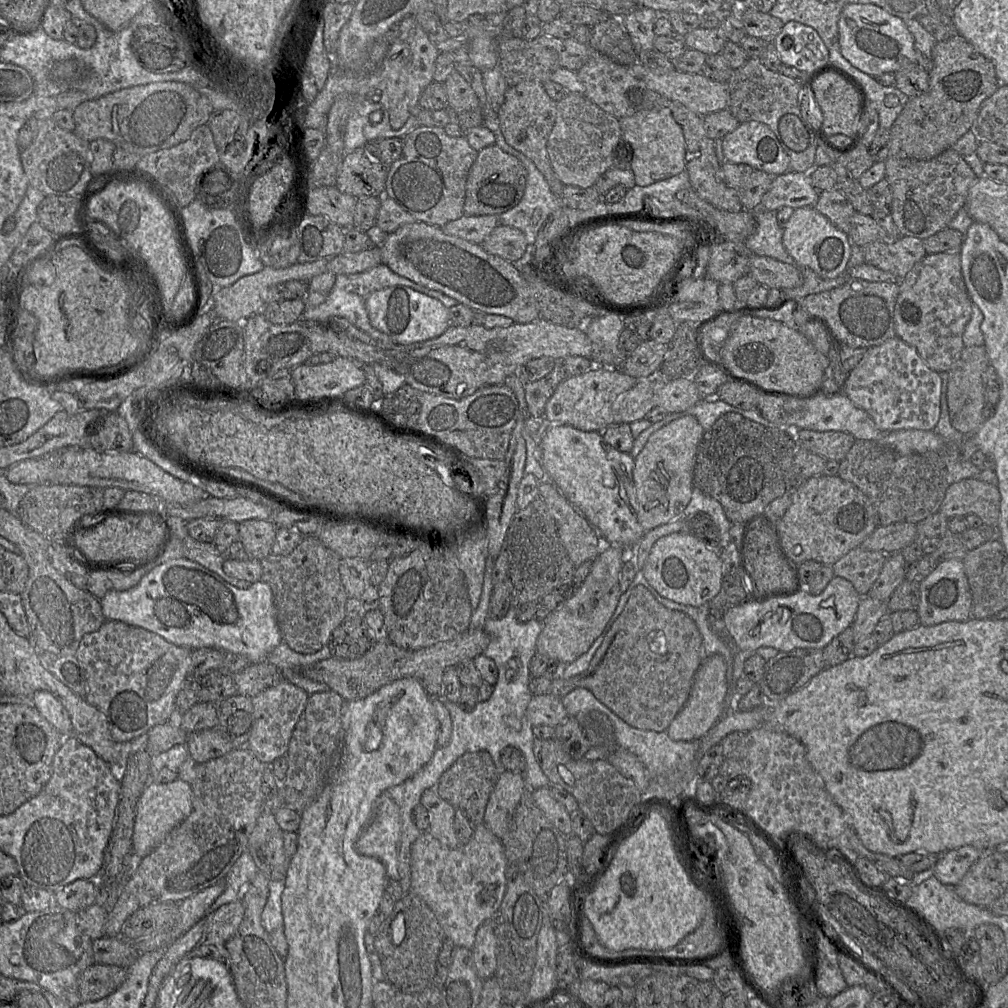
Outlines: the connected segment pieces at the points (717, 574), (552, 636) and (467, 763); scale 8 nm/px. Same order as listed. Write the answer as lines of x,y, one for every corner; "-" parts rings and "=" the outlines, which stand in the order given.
687,532
673,533
656,541
643,569
644,576
657,592
672,601
706,607
720,591
723,561
717,550
=
611,546
599,554
585,581
572,597
561,603
543,620
543,629
537,640
537,652
569,664
586,653
601,635
614,614
621,596
620,576
624,564
625,549
=
486,751
468,752
459,757
439,778
437,794
456,810
460,810
475,826
482,823
486,805
498,780
498,772

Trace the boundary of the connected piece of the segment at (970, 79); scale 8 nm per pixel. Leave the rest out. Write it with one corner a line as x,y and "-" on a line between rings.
953,34
946,41
936,42
932,61
932,69
928,72
928,91
909,97
889,129
889,157
931,160
951,148
966,132
976,129
982,102
999,87
992,62
958,34

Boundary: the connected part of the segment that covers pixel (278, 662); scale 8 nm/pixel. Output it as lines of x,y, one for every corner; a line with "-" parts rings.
281,642
266,657
265,661
276,666
284,680
303,689
308,695
326,692
329,687
321,682
305,678
300,674
300,667
331,658
328,645
312,654
302,654
293,651
285,642

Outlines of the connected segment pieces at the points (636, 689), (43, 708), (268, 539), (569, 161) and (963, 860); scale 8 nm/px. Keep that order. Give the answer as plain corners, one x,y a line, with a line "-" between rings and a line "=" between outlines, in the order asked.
638,585
587,670
569,679
560,675
554,677
549,693
563,698
575,688
586,688
629,725
643,730
667,731
687,702
694,676
703,660
703,638
695,621
684,612
665,607
645,586
=
37,691
31,699
34,707
62,736
73,736
69,714
57,698
50,692
=
246,520
238,524
239,541
252,559
269,556
276,539
277,527
271,520
=
569,93
556,103
556,120
547,141
547,152
554,173
564,186
593,187
598,178
613,167
614,149
620,143
619,120
606,113
583,94
=
962,846
940,855
933,867
933,875
942,883
956,886
969,868
983,855
983,851
973,846

